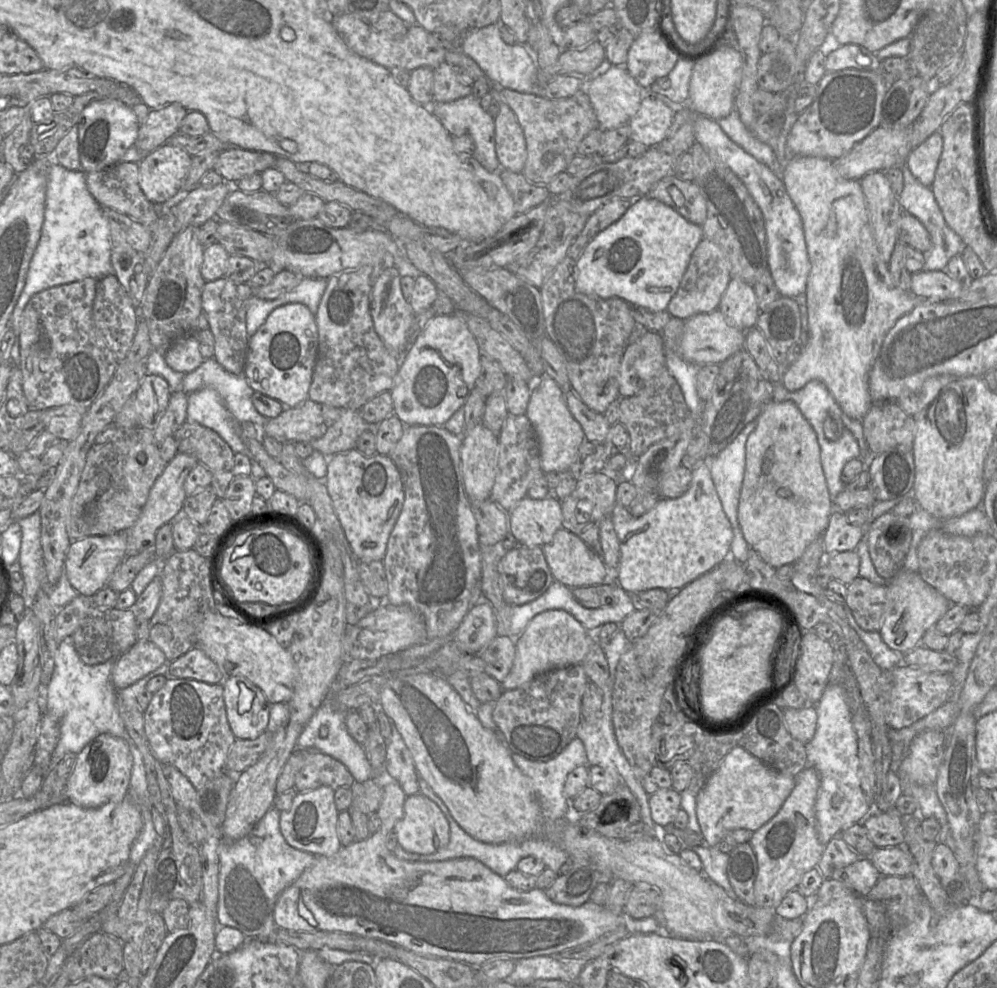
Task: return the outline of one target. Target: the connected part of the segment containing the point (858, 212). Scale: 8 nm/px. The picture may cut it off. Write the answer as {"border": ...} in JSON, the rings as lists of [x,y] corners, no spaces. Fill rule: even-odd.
{"border":[[[791,155],[784,164],[782,181],[800,214],[810,262],[805,290],[808,341],[797,360],[783,370],[782,384],[788,391],[794,392],[809,381],[818,380],[825,385],[843,413],[862,421],[872,405],[868,388],[869,373],[888,331],[900,317],[928,300],[903,291],[893,284],[888,263],[883,260],[873,236],[860,180],[840,175],[832,160]]]}

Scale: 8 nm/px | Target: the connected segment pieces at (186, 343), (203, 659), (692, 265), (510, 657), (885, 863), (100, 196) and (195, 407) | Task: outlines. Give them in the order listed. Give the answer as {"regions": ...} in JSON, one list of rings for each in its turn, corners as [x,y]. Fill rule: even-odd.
{"regions":[[[[195,333],[178,338],[165,353],[165,361],[179,373],[188,374],[196,370],[205,360]]],[[[198,647],[168,663],[168,676],[193,679],[207,684],[222,684],[224,675],[218,666]]],[[[703,238],[693,251],[679,287],[671,298],[666,311],[671,316],[686,320],[696,314],[717,310],[730,279],[729,262],[724,252],[717,244]]],[[[496,636],[486,648],[475,655],[484,661],[485,672],[501,684],[512,668],[515,653],[515,639]]],[[[902,847],[876,848],[867,858],[881,874],[881,877],[904,877],[909,876],[912,873],[911,858]]],[[[119,161],[102,170],[86,173],[88,191],[103,207],[108,207],[130,216],[137,222],[149,228],[158,218],[153,203],[144,195],[139,185],[139,164]]],[[[204,388],[188,396],[187,422],[197,423],[216,432],[235,454],[252,456],[240,438],[240,425],[212,388]]]]}

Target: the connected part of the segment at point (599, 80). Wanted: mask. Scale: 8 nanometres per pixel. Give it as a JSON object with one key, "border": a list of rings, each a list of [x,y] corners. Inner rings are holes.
{"border":[[[606,65],[591,78],[585,80],[585,91],[596,113],[599,128],[603,130],[626,125],[640,108],[641,101],[646,94],[646,91],[622,66]]]}

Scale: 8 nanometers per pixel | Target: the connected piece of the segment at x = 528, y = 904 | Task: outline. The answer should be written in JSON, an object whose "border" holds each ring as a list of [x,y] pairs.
{"border":[[[387,779],[377,810],[381,819],[380,829],[365,840],[342,846],[332,856],[318,856],[312,866],[285,888],[274,908],[274,921],[278,928],[304,932],[344,932],[376,938],[425,957],[448,959],[478,967],[492,960],[517,961],[558,955],[567,949],[592,942],[625,924],[624,913],[614,914],[605,906],[591,901],[573,907],[553,902],[542,889],[519,891],[511,887],[504,877],[473,858],[460,857],[433,862],[398,859],[387,848],[386,839],[404,815],[406,797],[397,781]]]}

